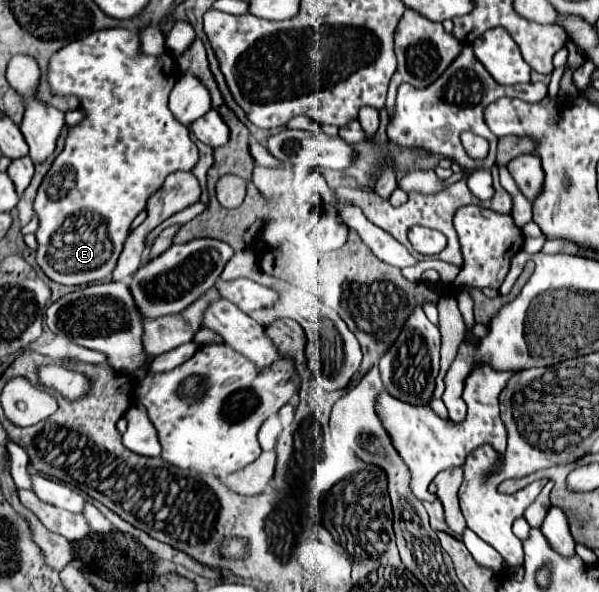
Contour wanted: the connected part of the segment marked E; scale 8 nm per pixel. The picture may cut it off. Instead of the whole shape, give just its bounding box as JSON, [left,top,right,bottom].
[33,28,199,286]

